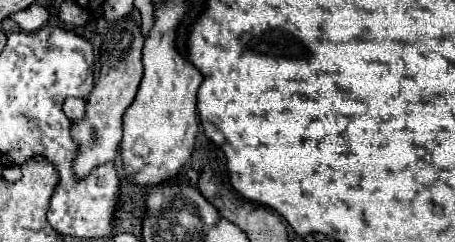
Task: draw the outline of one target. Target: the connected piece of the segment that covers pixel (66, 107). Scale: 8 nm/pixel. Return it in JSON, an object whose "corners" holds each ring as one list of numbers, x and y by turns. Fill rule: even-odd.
{"corners":[[68,97,63,103,63,110,69,119,76,120,84,117,85,106,84,99]]}

